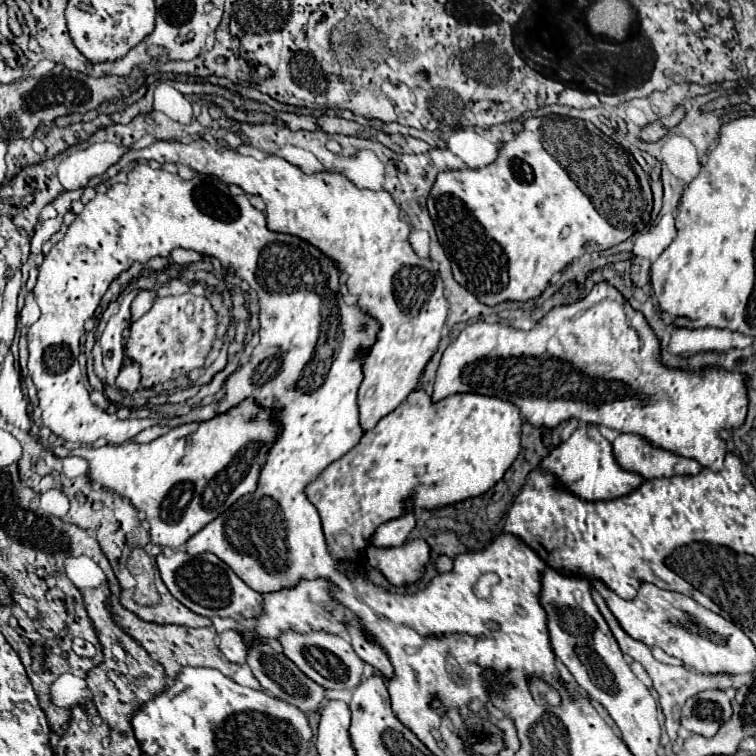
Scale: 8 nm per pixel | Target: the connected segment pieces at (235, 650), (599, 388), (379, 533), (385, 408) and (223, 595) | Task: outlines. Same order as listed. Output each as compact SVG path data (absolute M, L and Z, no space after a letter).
M224 631L220 635L218 649L230 663L236 663L236 665L246 663L246 659L244 659L244 643L242 643L238 631Z
M600 281L592 287L592 291L570 305L556 305L552 307L532 329L522 331L522 329L514 329L502 323L486 323L486 321L478 321L468 325L466 329L460 331L460 335L448 345L448 349L442 355L438 373L436 373L436 381L434 381L434 393L432 393L432 401L438 403L450 395L456 393L478 393L478 395L490 395L490 397L500 397L504 401L512 401L516 407L520 407L520 411L526 415L528 423L534 427L546 427L546 429L556 429L562 421L566 419L578 419L584 423L592 423L592 425L604 425L608 429L616 429L620 433L638 433L644 435L648 441L656 443L658 447L664 447L676 455L684 455L690 459L696 459L702 467L708 467L712 471L720 471L724 467L724 457L728 453L726 449L726 441L720 437L722 431L732 431L744 425L746 421L746 413L748 413L748 391L746 391L746 375L744 373L736 373L736 371L724 371L720 367L708 367L708 369L696 369L696 371L684 371L684 369L676 369L676 367L668 367L662 363L660 359L660 341L656 339L654 331L650 329L648 321L644 319L642 311L636 311L622 295L616 287L612 287L606 281Z
M406 509L406 513L398 519L390 519L386 523L382 523L376 531L374 531L374 543L378 547L396 547L402 545L408 537L408 533L414 529L416 519L414 519L414 511Z
M202 137L188 143L154 141L144 149L128 149L114 165L114 173L140 159L154 159L162 165L168 161L184 163L198 173L218 175L224 183L234 183L246 193L260 195L266 203L270 231L308 239L324 255L336 259L340 271L348 273L348 291L360 295L358 305L382 323L378 341L364 359L364 381L358 391L362 429L370 431L382 417L406 401L438 349L438 345L430 343L440 343L448 301L440 271L436 277L438 265L414 253L408 243L410 223L400 217L400 207L388 191L360 189L340 173L316 171L308 175L280 155L266 155L258 161L238 153L226 141L216 141L216 147L212 147Z
M176 551L170 557L160 553L156 557L156 563L168 591L196 615L208 619L226 617L242 621L242 619L254 619L262 613L262 595L256 593L252 587L248 587L226 563L222 563L212 553L202 553L196 557L190 557L186 551Z

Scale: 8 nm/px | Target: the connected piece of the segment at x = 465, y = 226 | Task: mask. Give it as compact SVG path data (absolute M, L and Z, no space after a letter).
M546 115L546 117L530 117L524 121L524 129L512 139L500 145L498 157L494 163L480 167L480 169L460 169L460 171L444 171L438 173L436 183L430 191L428 197L428 211L430 217L436 225L438 241L446 249L446 255L452 261L452 273L458 283L462 283L468 291L472 291L476 297L480 297L482 303L486 305L496 305L502 301L528 301L536 299L548 285L550 277L558 271L562 271L570 261L582 257L586 251L600 251L614 247L628 237L632 237L636 231L644 229L650 211L652 211L652 191L648 183L648 175L634 165L630 157L626 157L620 151L620 145L614 143L608 135L604 135L596 125L582 121L582 119L570 119L570 117L560 117L560 115Z

